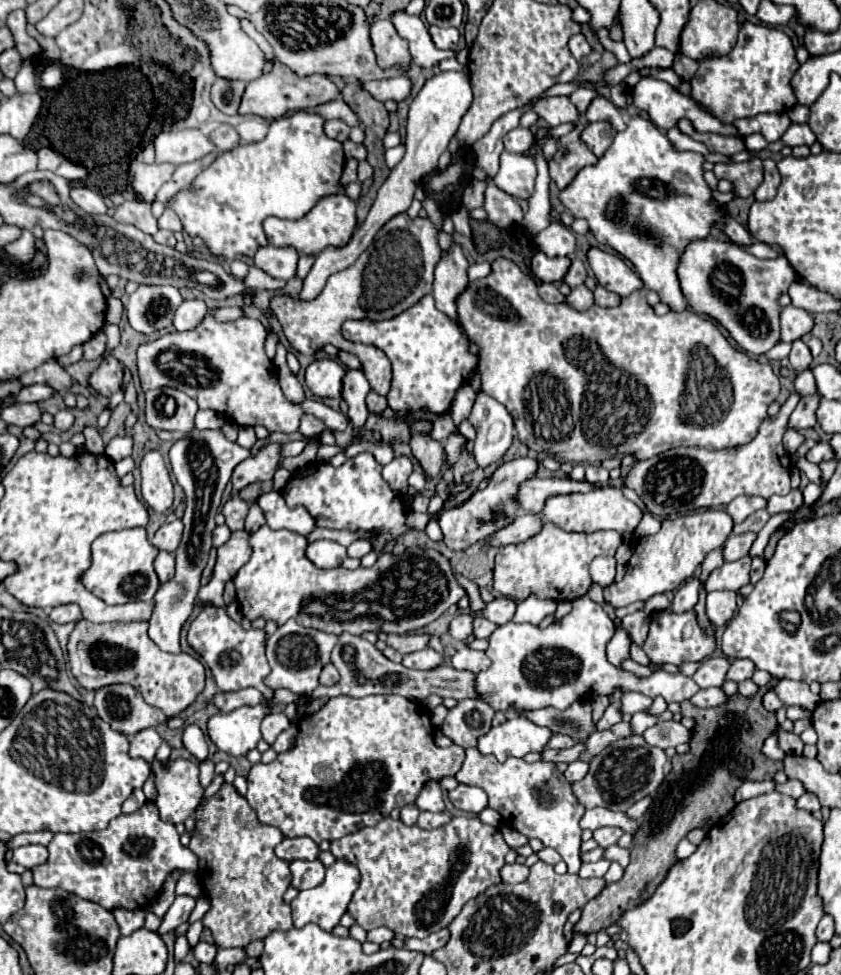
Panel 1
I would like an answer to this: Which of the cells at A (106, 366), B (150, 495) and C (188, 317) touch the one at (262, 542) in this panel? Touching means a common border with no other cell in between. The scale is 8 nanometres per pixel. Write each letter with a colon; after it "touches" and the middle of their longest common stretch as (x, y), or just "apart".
A: apart
B: apart
C: apart

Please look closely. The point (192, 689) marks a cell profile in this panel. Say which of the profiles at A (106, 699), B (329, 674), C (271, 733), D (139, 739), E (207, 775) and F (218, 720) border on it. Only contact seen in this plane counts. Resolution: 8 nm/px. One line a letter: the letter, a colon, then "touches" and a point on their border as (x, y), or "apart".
A: touches (140, 695)
B: apart
C: apart
D: apart
E: apart
F: apart

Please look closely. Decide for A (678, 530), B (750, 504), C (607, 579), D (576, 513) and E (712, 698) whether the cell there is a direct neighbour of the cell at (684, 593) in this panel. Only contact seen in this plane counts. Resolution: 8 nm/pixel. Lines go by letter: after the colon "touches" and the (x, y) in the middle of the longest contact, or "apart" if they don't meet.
A: touches (684, 582)
B: apart
C: apart
D: apart
E: apart

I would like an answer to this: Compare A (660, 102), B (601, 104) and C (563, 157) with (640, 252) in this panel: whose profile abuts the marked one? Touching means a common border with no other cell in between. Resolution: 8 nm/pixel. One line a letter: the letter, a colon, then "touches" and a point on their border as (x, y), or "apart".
A: touches (655, 123)
B: touches (625, 126)
C: touches (577, 173)

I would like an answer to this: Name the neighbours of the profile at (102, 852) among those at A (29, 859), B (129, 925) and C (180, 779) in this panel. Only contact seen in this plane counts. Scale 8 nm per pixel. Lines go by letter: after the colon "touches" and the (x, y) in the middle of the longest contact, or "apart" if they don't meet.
A: touches (44, 862)
B: touches (128, 909)
C: touches (160, 816)

